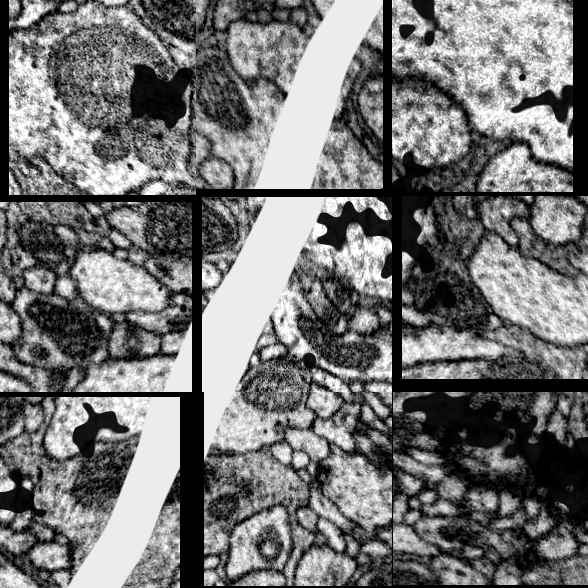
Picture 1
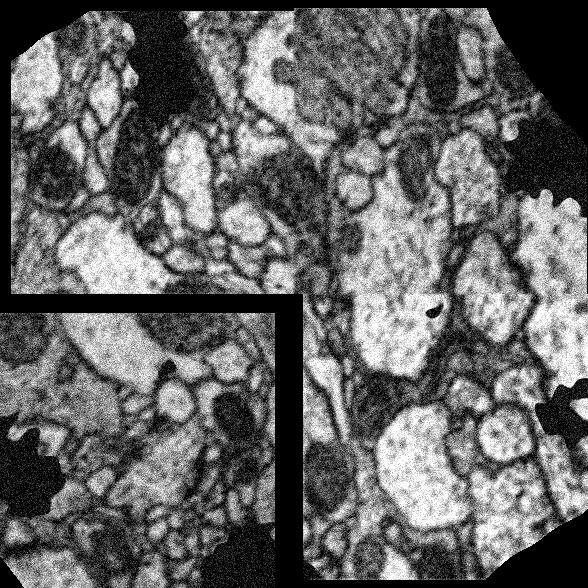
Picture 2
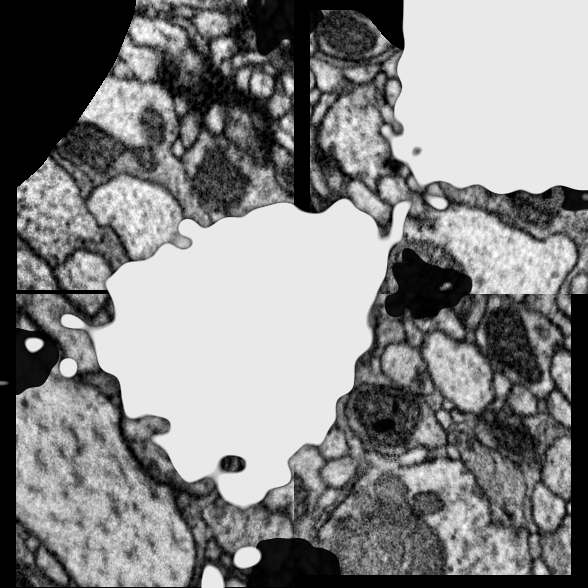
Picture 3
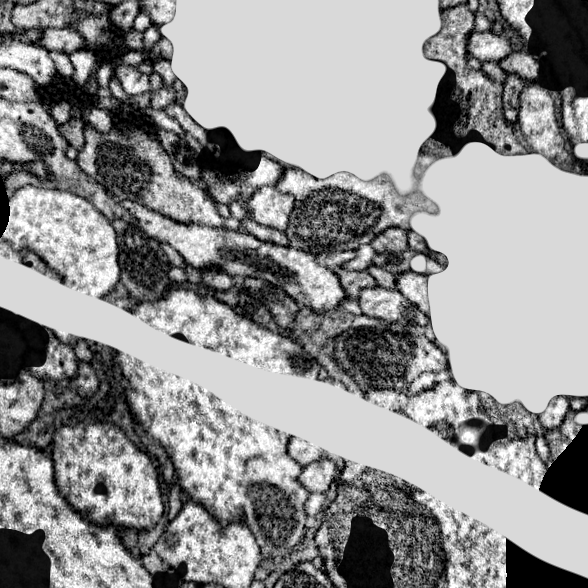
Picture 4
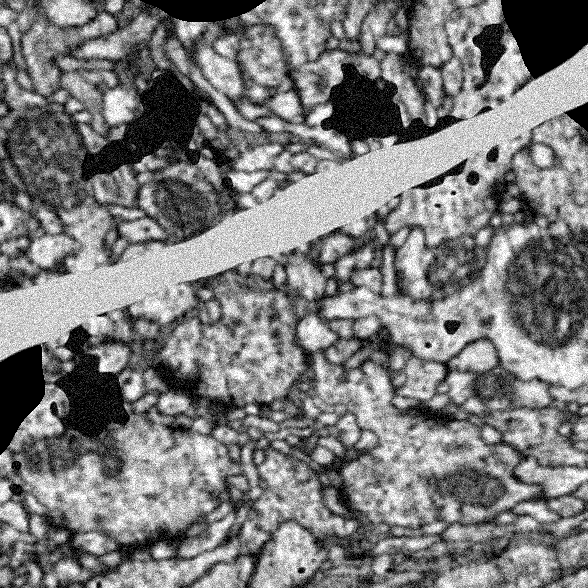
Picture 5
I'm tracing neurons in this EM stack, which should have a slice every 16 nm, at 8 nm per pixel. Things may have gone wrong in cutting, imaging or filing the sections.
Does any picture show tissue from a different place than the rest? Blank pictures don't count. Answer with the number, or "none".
5

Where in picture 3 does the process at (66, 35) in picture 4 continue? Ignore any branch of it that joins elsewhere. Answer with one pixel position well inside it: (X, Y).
(211, 23)

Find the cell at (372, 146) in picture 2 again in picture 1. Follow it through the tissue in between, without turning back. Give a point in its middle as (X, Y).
(196, 146)

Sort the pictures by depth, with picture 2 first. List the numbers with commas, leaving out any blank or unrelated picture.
2, 4, 3, 1

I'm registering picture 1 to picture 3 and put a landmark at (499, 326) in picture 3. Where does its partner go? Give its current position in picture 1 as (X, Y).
(87, 339)

